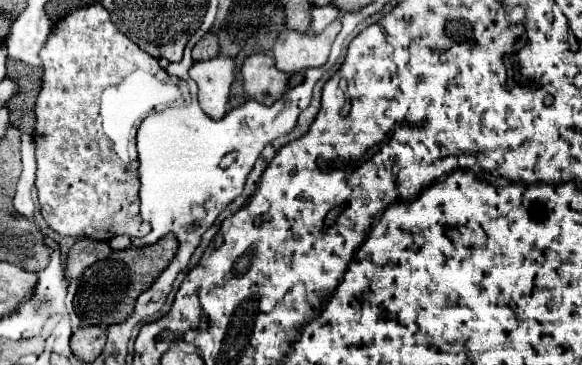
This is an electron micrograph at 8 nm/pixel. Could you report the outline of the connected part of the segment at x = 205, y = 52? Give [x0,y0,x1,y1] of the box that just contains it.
[192,31,220,61]

